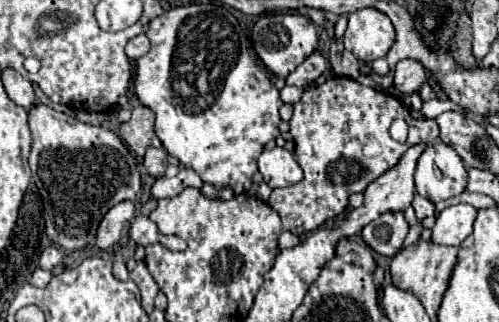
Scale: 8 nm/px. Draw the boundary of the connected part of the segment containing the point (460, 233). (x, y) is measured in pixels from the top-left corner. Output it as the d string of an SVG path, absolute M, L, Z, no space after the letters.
M456 204L442 210L432 228L432 242L458 246L472 234L476 208L470 204Z

